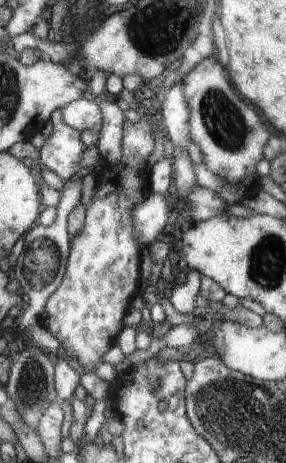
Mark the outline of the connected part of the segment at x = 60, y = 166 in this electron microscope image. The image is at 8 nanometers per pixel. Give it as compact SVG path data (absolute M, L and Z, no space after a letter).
M60 111L54 112L50 121L53 130L40 149L40 162L42 167L48 167L64 181L80 169L78 161L86 147L80 141L80 132L66 125Z

